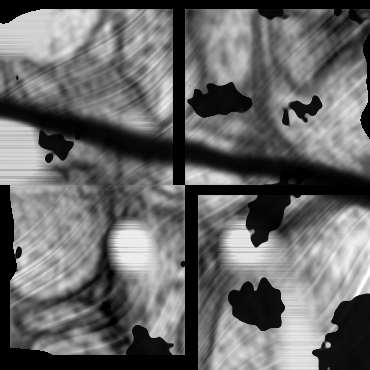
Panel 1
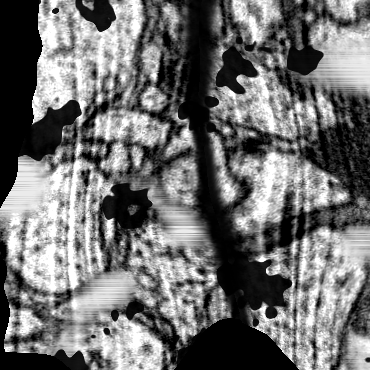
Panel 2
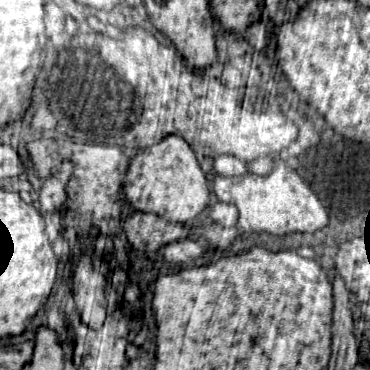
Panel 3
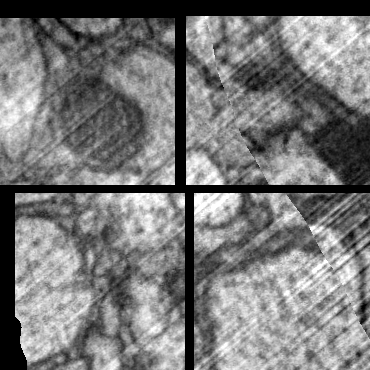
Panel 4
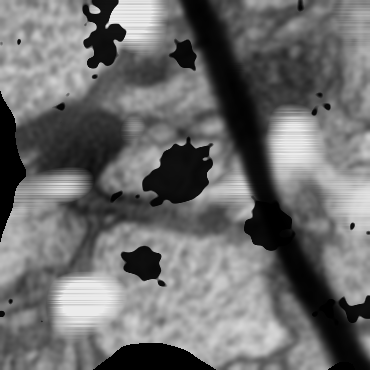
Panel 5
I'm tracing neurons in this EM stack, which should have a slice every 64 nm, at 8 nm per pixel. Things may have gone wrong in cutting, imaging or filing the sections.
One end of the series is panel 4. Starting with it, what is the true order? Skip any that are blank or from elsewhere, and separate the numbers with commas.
4, 3, 5, 1, 2

